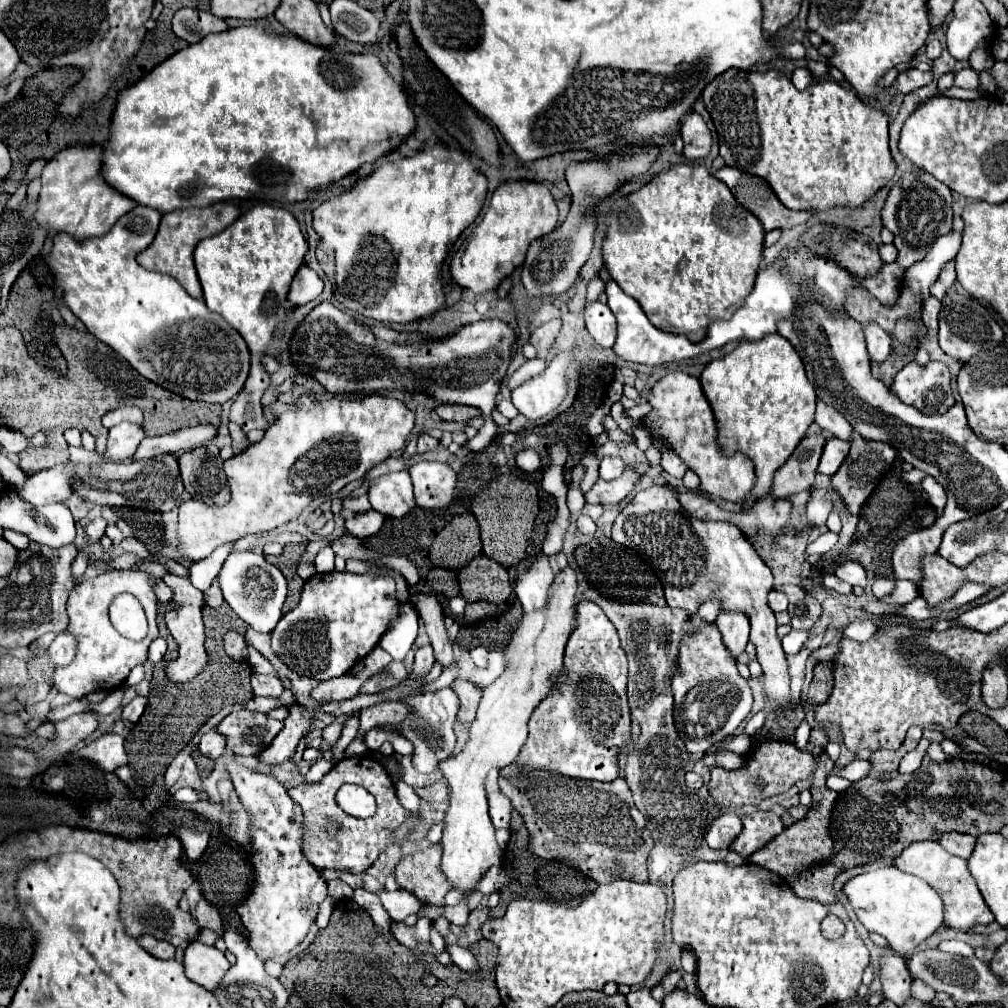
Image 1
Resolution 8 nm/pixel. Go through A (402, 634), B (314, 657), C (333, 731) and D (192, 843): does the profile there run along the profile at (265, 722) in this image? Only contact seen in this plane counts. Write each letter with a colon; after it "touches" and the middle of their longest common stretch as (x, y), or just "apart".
A: apart
B: apart
C: apart
D: apart

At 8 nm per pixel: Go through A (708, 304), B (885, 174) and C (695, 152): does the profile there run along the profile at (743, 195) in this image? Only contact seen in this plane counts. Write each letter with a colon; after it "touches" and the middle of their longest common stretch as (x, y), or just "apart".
A: touches (738, 201)
B: touches (770, 188)
C: apart

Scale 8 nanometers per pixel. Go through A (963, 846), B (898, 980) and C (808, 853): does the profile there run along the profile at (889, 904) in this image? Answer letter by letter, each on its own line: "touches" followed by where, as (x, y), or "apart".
A: apart
B: touches (897, 952)
C: apart

